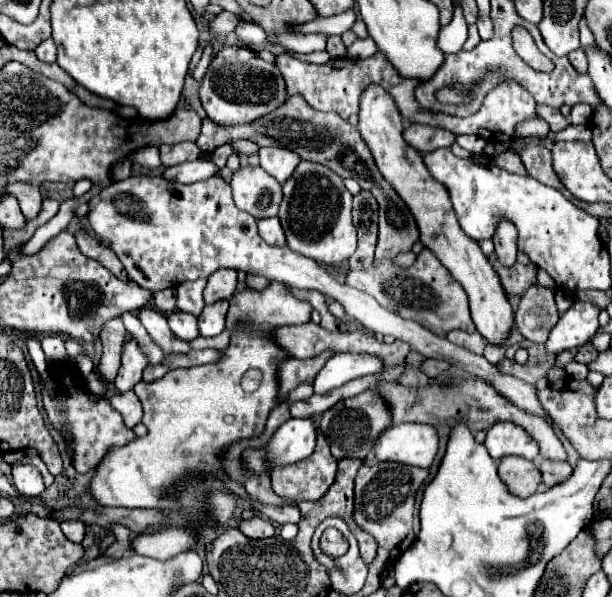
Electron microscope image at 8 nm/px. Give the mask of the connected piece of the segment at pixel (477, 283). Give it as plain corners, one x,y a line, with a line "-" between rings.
366,86
360,98
358,118
360,118
358,130
362,134
362,140
370,148
378,170
382,172
386,182
390,182
390,186
398,190
398,196
406,202
406,206
414,214
416,224
420,228
420,242
434,252
434,256
442,262
442,266
446,266
450,274
466,290
470,298
470,312
476,330
484,336
488,344
504,346
514,326
514,312
506,298
506,292
502,290
500,278
490,266
488,258
482,254
478,242
462,234
454,208
450,206
450,196
446,188
440,182
434,182
434,178
430,178
430,172
422,162
422,154
412,150
404,142
402,138
404,122
402,122
402,114
398,114
398,108
394,106
394,98
386,94
386,90
382,90
380,86

